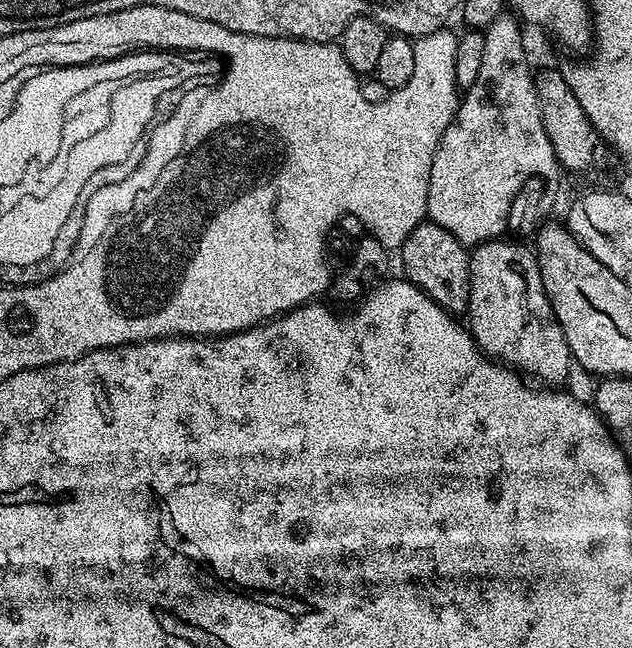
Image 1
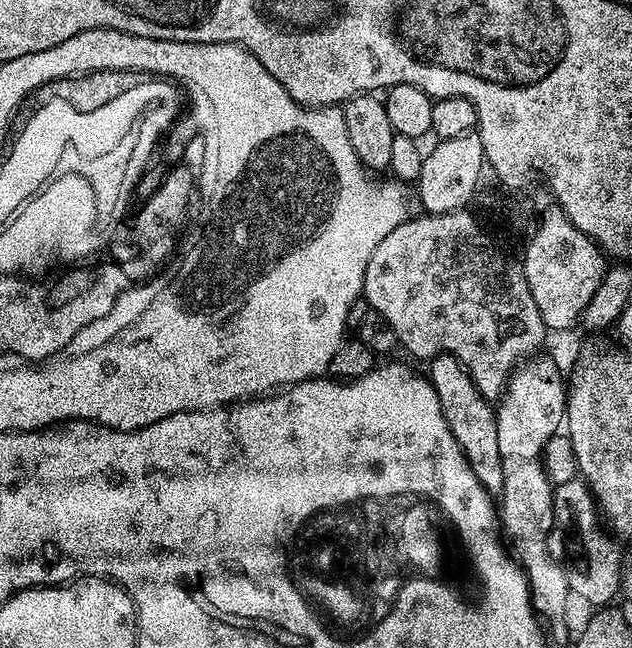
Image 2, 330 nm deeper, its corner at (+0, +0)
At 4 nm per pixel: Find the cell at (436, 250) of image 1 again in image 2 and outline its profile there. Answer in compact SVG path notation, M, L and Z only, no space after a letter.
M445 352L441 356L433 356L427 361L426 379L434 386L434 394L438 394L438 402L442 406L442 414L450 426L450 434L458 442L462 454L473 474L482 482L482 486L493 494L504 488L502 482L502 458L498 458L498 422L496 409L474 386L470 374L458 362L456 356Z

